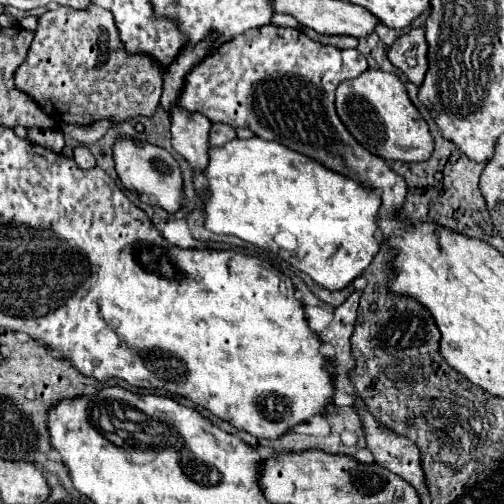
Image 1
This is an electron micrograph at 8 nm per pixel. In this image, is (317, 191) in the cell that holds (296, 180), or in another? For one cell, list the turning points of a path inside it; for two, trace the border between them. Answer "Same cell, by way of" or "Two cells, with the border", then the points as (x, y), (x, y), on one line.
Same cell, by way of (306, 189)

